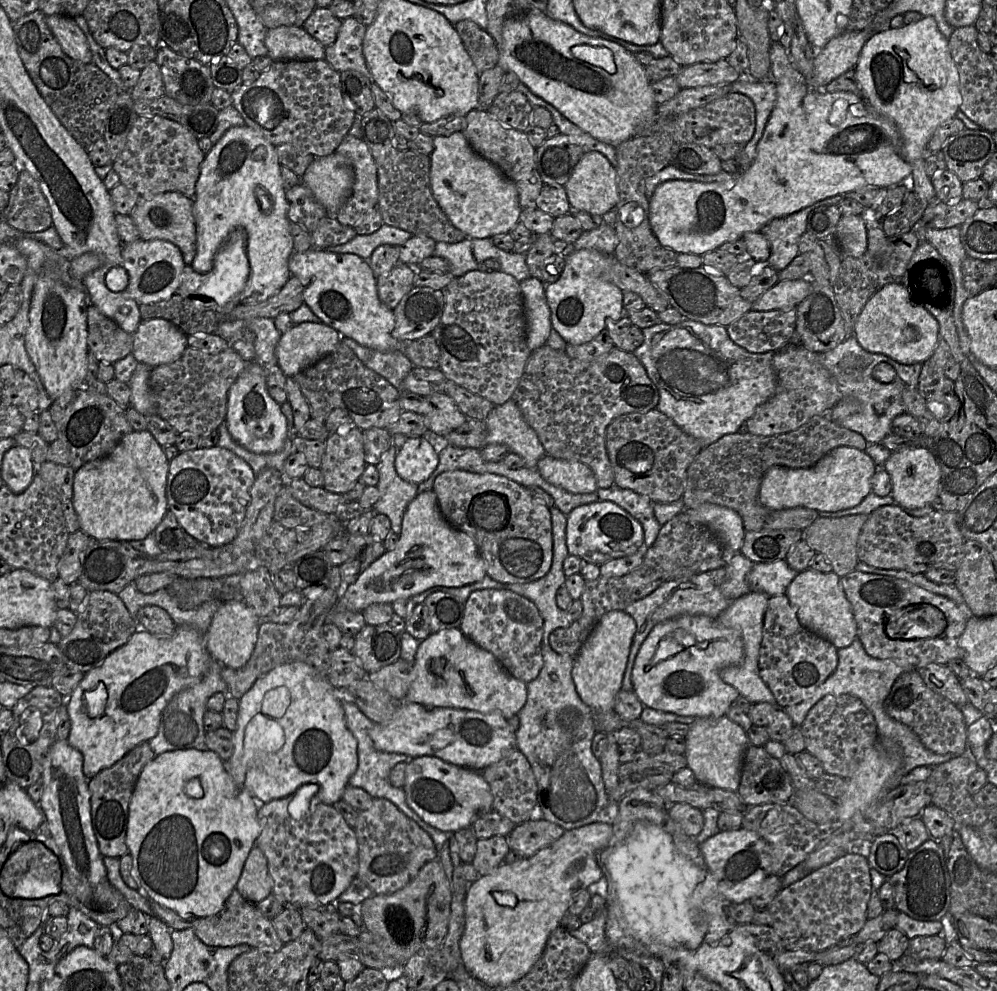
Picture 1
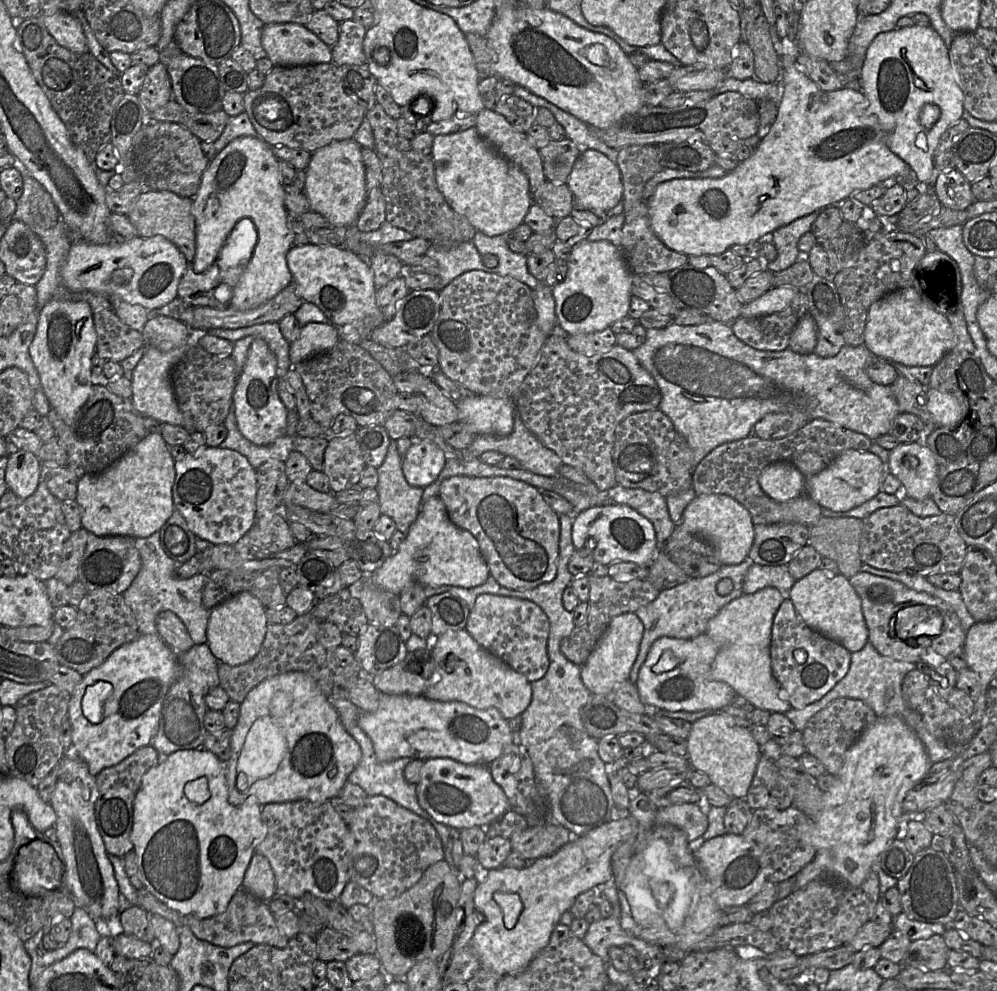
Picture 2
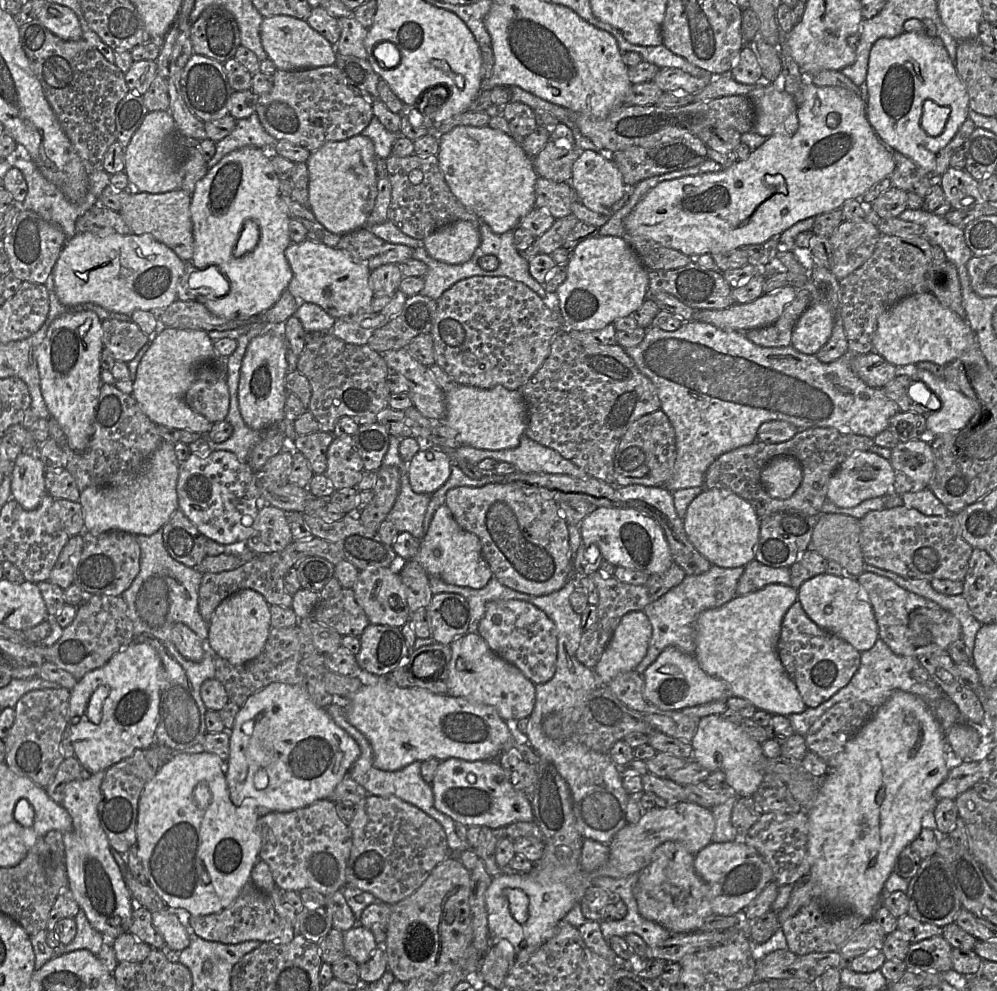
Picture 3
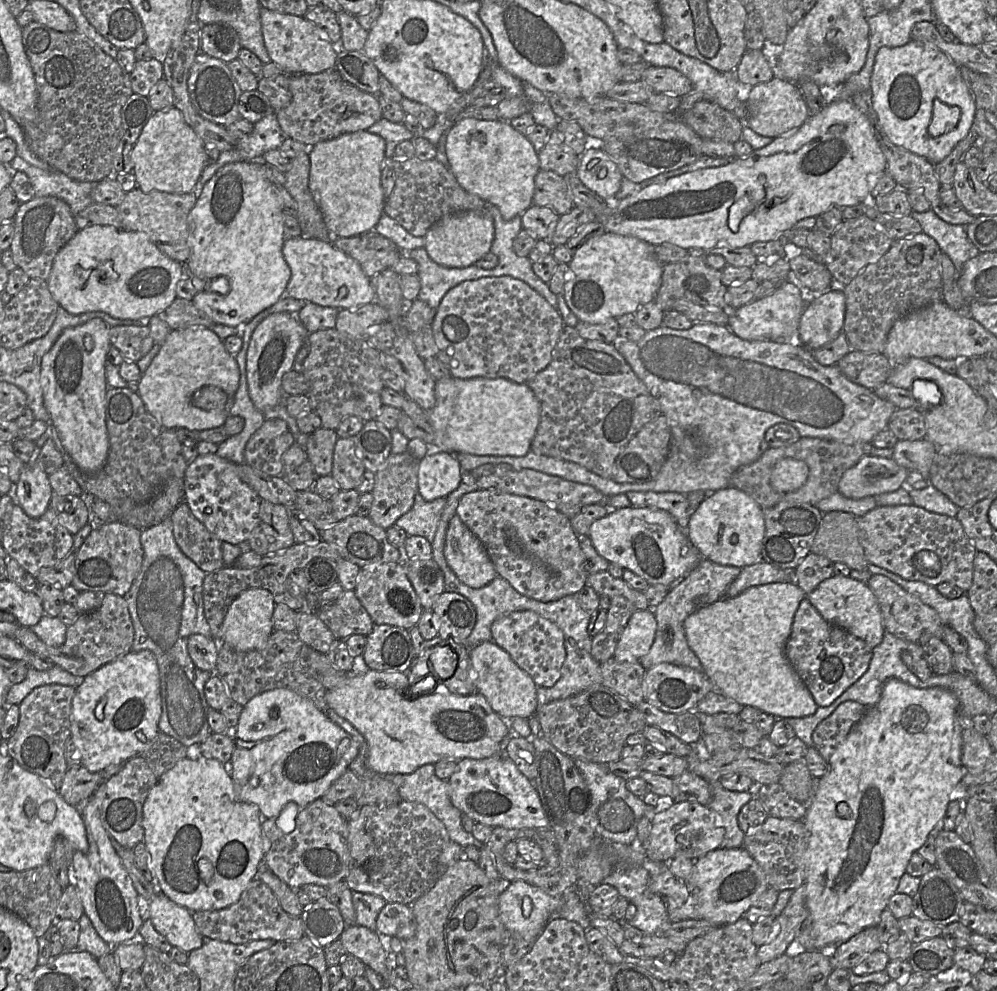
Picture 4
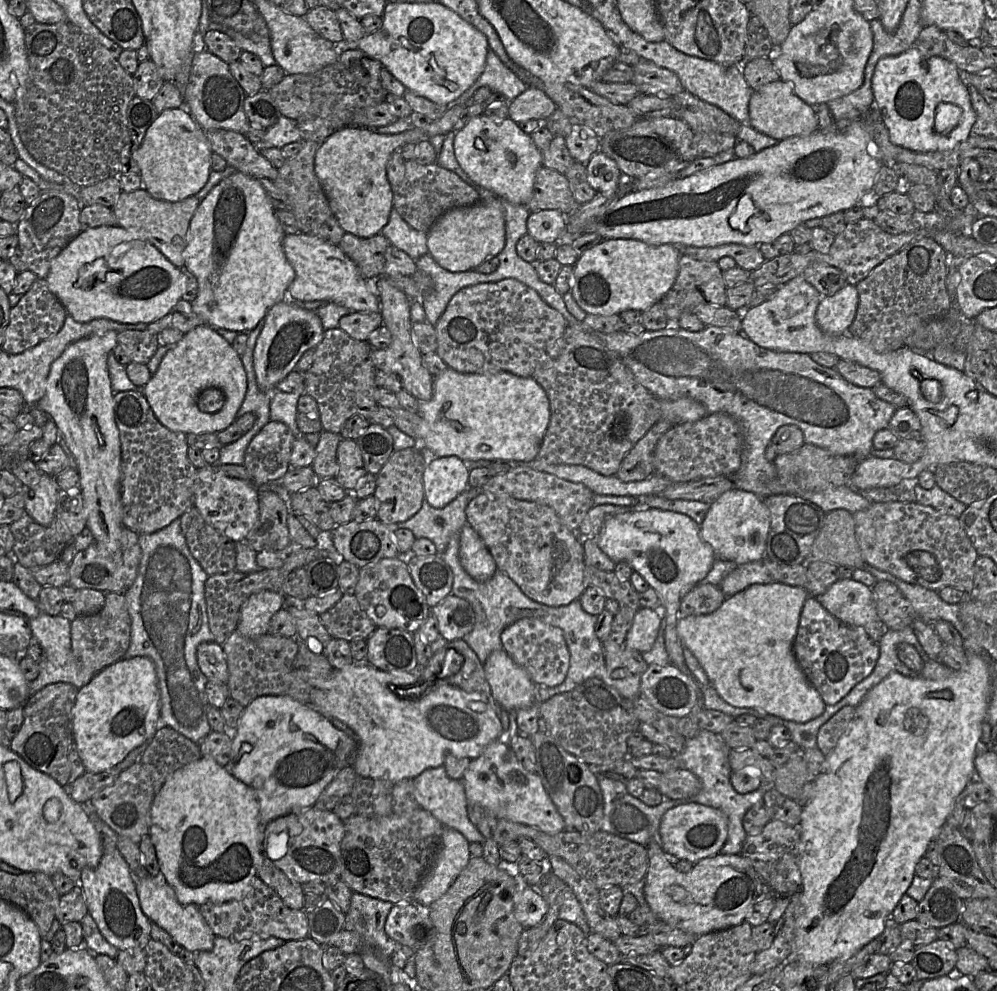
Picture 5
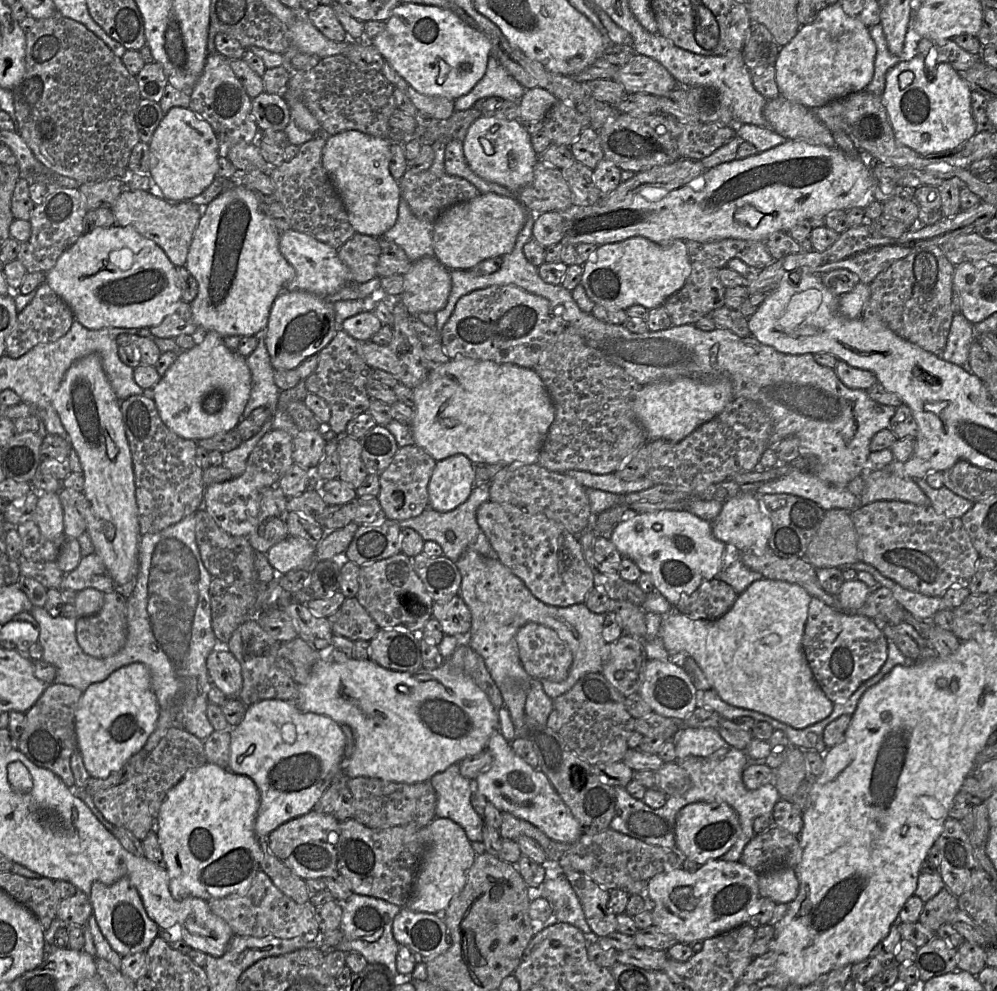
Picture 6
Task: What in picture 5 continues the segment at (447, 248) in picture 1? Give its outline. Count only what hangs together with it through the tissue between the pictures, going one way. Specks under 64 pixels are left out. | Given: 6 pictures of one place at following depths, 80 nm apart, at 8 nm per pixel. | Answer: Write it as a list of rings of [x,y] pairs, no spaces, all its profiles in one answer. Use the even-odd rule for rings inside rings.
[[[427,253],[419,257],[416,261],[417,269],[426,272],[433,281],[433,290],[421,300],[412,300],[421,302],[427,316],[427,321],[433,326],[437,324],[444,313],[451,298],[463,288],[462,285],[455,285],[462,279],[468,279],[475,276],[485,276],[485,273],[475,269],[464,272],[451,272],[440,267]]]

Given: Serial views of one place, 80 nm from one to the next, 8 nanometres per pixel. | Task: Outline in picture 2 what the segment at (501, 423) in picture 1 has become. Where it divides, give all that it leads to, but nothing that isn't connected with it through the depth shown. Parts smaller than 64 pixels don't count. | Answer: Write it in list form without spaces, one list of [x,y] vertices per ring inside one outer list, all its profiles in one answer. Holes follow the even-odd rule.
[[[517,410],[511,434],[507,436],[476,435],[469,446],[469,451],[477,457],[488,450],[515,457],[522,466],[520,469],[538,475],[560,477],[558,471],[563,461],[525,426]]]

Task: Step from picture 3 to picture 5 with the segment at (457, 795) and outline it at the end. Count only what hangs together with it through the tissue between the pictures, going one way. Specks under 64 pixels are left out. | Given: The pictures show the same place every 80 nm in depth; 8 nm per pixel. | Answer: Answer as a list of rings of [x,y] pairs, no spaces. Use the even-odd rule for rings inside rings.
[[[500,740],[489,744],[479,758],[470,761],[461,781],[467,803],[481,807],[497,819],[531,826],[548,835],[565,831],[564,820],[544,789],[540,777],[528,772],[511,748]]]

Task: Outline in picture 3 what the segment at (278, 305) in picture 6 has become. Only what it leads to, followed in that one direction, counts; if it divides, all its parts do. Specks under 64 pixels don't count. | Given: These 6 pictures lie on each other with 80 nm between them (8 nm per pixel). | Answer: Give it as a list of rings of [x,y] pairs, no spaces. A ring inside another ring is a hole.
[[[265,333],[252,339],[244,355],[238,385],[241,416],[248,427],[264,431],[285,419],[288,345],[282,335]]]

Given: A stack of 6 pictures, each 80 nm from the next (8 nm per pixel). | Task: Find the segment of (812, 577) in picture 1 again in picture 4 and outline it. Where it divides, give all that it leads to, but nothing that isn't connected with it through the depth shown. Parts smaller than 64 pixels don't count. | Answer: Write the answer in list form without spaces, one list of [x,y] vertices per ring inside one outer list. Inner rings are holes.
[[[833,575],[822,581],[806,598],[827,622],[864,640],[873,649],[881,643],[885,632],[882,614],[875,595],[866,583],[849,576]]]

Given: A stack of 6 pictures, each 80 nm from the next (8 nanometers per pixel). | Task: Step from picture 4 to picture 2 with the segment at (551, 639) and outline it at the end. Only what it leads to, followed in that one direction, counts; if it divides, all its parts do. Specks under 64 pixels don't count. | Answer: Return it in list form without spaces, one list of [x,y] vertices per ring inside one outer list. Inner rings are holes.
[[[480,594],[470,610],[465,630],[486,651],[504,661],[515,671],[523,674],[529,682],[544,677],[549,668],[547,642],[549,620],[544,611],[534,602],[520,598]]]

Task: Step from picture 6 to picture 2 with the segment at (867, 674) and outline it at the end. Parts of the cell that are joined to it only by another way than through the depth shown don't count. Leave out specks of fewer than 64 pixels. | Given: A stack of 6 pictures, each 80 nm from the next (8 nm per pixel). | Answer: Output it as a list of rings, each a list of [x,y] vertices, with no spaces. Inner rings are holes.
[[[788,598],[783,600],[773,619],[770,657],[773,676],[780,686],[779,697],[795,709],[820,700],[845,677],[851,663],[851,652],[811,629]]]

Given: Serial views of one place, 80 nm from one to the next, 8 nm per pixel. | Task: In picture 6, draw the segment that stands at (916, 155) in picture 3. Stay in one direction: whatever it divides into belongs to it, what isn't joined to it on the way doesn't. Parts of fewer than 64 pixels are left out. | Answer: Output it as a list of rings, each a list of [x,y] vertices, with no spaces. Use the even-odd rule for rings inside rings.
[[[918,53],[911,60],[900,61],[888,70],[881,100],[896,141],[916,152],[932,154],[954,149],[976,134],[971,92],[960,73],[949,63],[938,63],[932,70],[926,58]],[[905,71],[912,71],[914,80],[902,87],[900,77]]]

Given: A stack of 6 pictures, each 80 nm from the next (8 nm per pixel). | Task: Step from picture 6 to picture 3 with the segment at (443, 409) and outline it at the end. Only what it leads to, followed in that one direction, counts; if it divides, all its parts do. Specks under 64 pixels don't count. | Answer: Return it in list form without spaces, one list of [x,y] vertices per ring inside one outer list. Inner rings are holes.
[[[459,385],[446,393],[446,414],[442,421],[456,432],[461,445],[486,450],[512,449],[525,434],[527,407],[519,389],[510,390],[502,385],[489,389]]]

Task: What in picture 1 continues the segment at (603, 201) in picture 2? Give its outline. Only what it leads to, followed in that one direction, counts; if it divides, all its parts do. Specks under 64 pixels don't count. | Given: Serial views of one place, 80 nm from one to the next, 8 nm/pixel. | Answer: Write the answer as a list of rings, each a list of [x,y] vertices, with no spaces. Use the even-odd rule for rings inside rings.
[[[599,152],[584,153],[564,187],[575,210],[603,216],[619,201],[616,169]]]

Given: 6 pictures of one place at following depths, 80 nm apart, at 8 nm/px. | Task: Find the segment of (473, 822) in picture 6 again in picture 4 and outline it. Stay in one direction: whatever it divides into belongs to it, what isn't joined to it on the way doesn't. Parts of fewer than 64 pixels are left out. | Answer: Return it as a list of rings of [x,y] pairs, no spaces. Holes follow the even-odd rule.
[[[433,764],[423,765],[411,774],[394,774],[383,777],[396,786],[403,801],[424,805],[440,820],[449,835],[450,841],[459,844],[463,848],[475,846],[480,849],[484,845],[476,840],[472,833],[468,833],[463,829],[461,824],[463,814],[452,804],[449,784],[435,775],[435,766]]]

